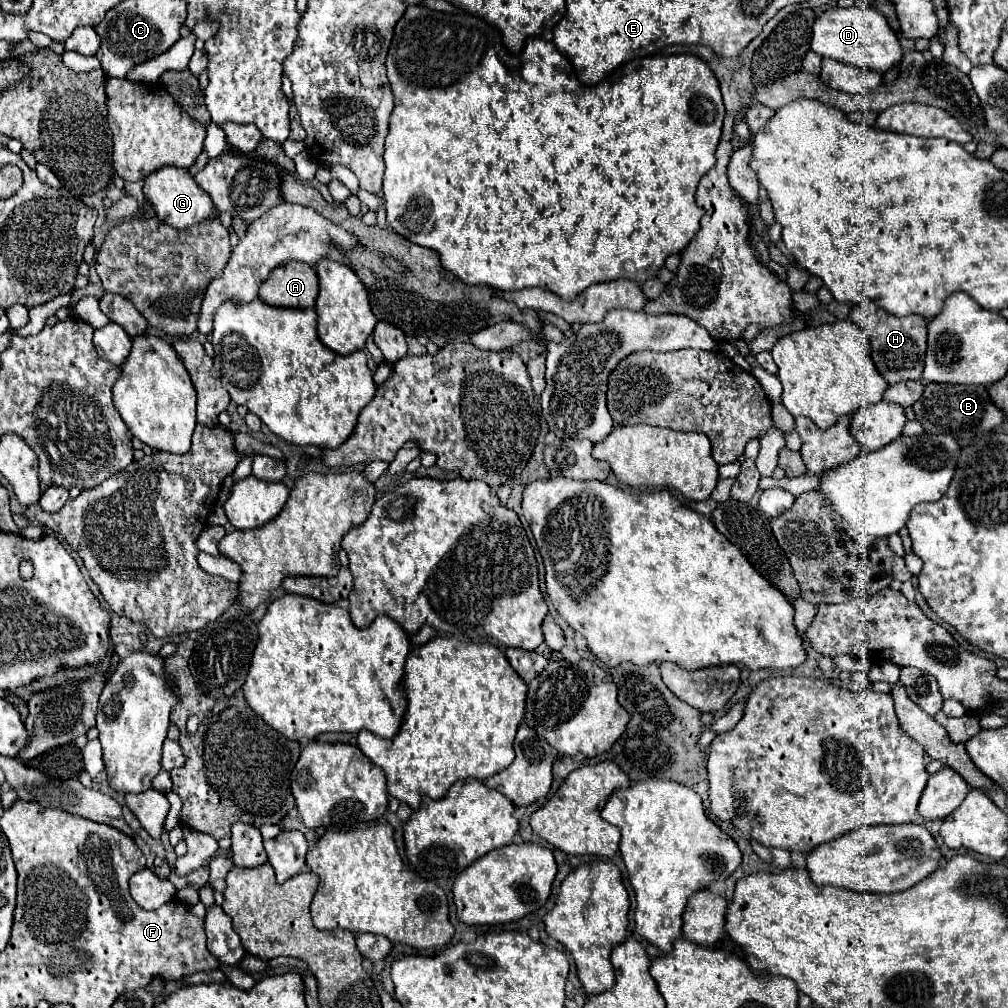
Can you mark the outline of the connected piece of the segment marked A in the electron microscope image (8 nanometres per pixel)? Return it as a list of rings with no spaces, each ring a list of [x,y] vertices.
[[[286,262],[284,266],[276,266],[272,274],[262,282],[258,290],[258,298],[270,306],[282,308],[314,308],[318,296],[318,276],[312,266],[304,266],[304,262]]]

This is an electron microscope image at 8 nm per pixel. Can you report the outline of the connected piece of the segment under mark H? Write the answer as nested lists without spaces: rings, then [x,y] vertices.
[[[872,300],[856,304],[848,314],[852,322],[856,322],[862,332],[868,336],[870,342],[870,356],[878,368],[878,372],[886,378],[888,384],[906,382],[906,380],[920,380],[924,368],[924,352],[926,352],[926,320],[918,314],[908,316],[894,316],[884,308],[876,306]]]

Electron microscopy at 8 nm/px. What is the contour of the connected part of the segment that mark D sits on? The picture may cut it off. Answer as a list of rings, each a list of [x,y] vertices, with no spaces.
[[[858,6],[834,8],[820,14],[812,26],[810,48],[820,56],[838,60],[842,64],[858,66],[864,70],[876,70],[880,74],[898,66],[902,60],[900,42],[892,32],[892,28],[888,26],[886,18],[876,10],[858,8]]]

